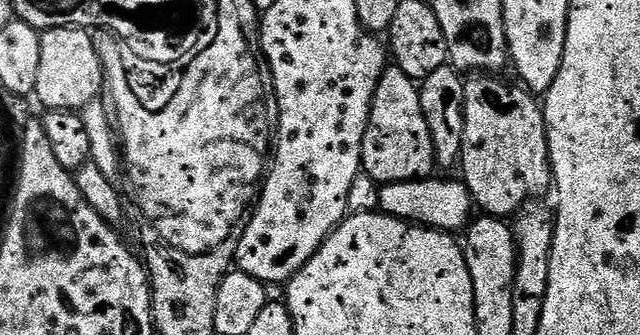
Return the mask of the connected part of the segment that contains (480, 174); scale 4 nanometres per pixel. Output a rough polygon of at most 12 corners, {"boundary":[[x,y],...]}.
{"boundary":[[465,80],[460,179],[486,216],[550,191],[538,97]]}

